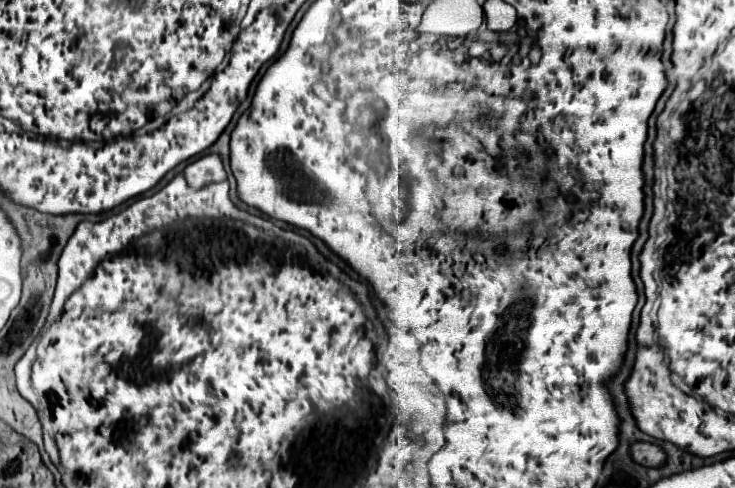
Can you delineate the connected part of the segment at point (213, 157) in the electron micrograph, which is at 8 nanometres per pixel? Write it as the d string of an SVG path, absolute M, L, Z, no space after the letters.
M216 153L202 155L194 163L190 163L184 169L184 175L186 175L190 187L200 187L200 185L206 185L206 183L214 183L214 181L224 181L226 179L226 171L224 171L222 159Z

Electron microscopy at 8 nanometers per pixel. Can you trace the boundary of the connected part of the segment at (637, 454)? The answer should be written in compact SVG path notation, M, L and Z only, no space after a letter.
M636 441L630 445L630 455L636 463L646 465L646 467L660 467L666 461L664 451L654 445L654 443L646 443L646 441Z

